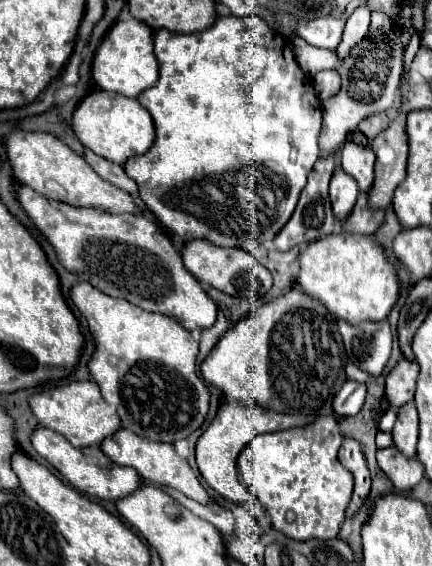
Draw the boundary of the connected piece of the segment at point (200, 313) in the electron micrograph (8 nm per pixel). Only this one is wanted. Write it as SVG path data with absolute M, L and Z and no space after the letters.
M18 186L18 200L54 246L64 268L78 274L80 280L148 312L174 316L186 330L210 328L216 322L216 304L200 282L188 274L182 256L160 230L152 214L108 214L92 208L76 208L66 202L48 200L28 186Z

